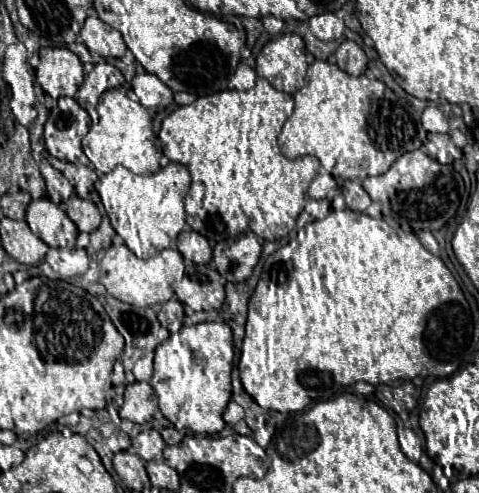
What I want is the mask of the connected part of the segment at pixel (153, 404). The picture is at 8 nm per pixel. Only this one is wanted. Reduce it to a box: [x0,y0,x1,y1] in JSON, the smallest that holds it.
[120,383,158,423]

